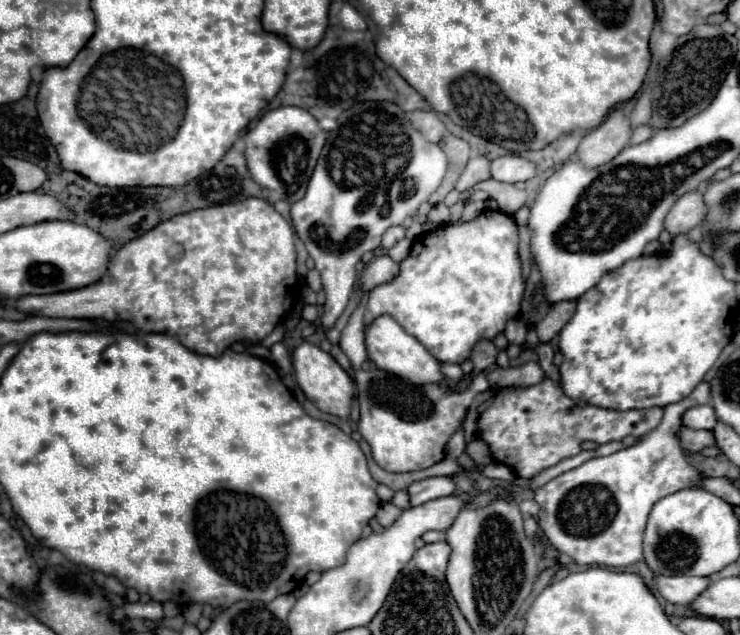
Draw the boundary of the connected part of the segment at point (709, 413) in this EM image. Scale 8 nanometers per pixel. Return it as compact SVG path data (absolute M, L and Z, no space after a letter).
M700 405L700 407L688 409L682 421L686 427L692 427L692 429L714 429L714 425L718 423L716 413L712 411L712 405Z

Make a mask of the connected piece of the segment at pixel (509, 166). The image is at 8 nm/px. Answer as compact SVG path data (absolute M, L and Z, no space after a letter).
M506 155L506 157L494 159L490 163L490 171L492 171L492 179L504 181L504 183L528 181L538 173L534 163L530 163L518 155Z

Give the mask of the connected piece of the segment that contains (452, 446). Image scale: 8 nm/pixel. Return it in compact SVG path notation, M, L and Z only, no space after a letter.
M458 431L458 433L452 435L452 439L450 439L450 443L448 443L448 447L446 447L446 455L448 455L448 457L460 457L460 455L464 453L464 449L466 449L466 439L464 439L464 433Z

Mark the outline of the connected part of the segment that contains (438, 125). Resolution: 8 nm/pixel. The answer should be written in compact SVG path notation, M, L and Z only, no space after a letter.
M414 111L410 113L410 121L430 143L440 143L440 139L446 135L446 125L432 111Z

